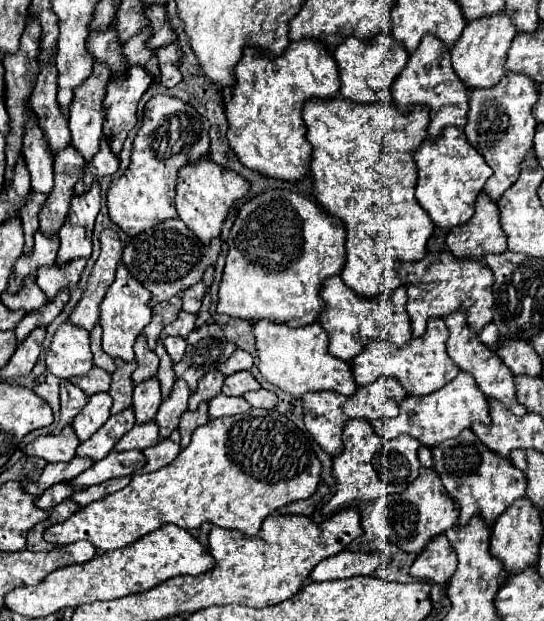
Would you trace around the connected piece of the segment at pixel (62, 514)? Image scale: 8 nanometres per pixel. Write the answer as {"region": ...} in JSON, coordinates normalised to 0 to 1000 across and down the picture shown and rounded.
{"region":[[[121,804],[92,823],[92,842],[114,842],[140,823],[143,823],[143,810],[136,810],[132,804]]]}

